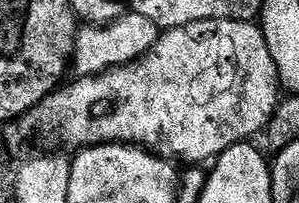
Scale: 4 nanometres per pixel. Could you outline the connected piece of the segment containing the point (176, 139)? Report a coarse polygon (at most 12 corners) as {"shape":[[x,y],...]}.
{"shape":[[255,22],[165,30],[19,120],[204,165],[267,128]]}

